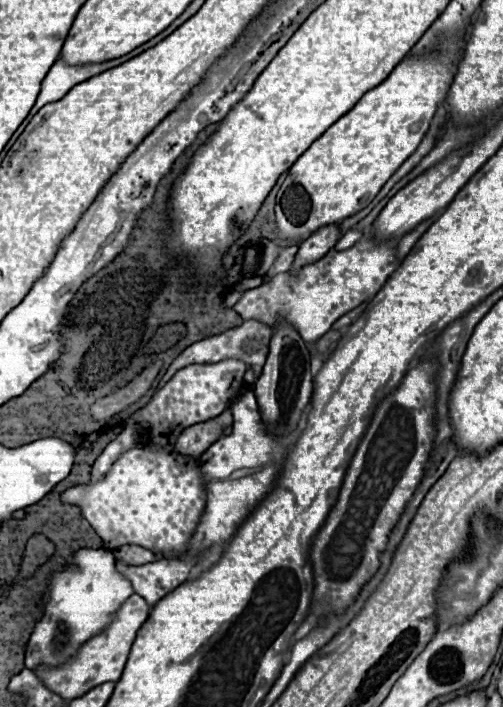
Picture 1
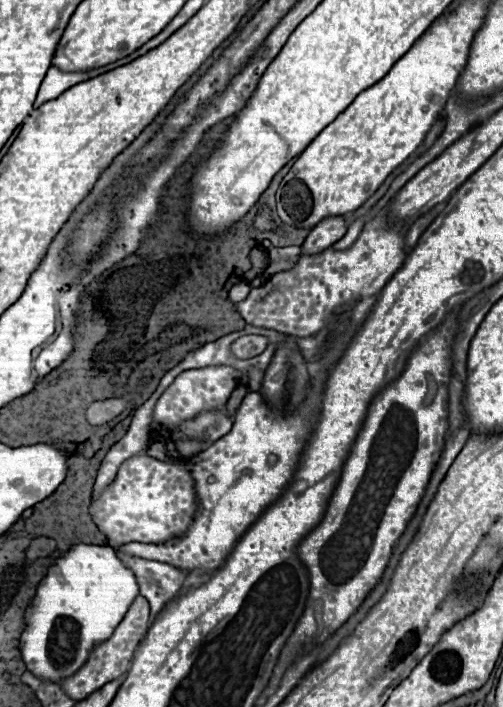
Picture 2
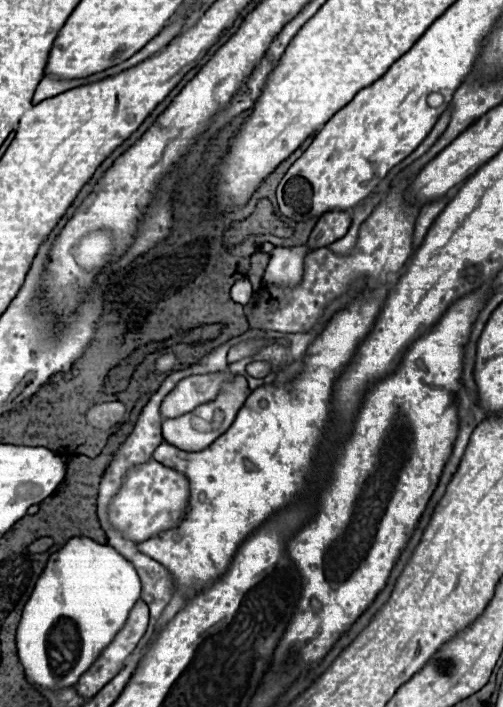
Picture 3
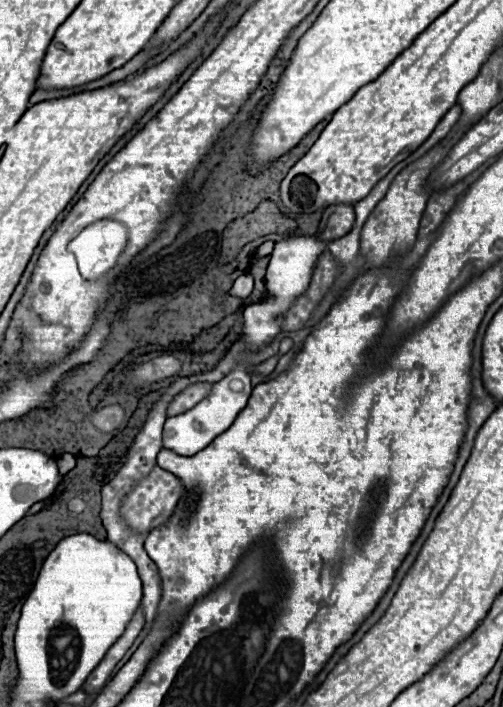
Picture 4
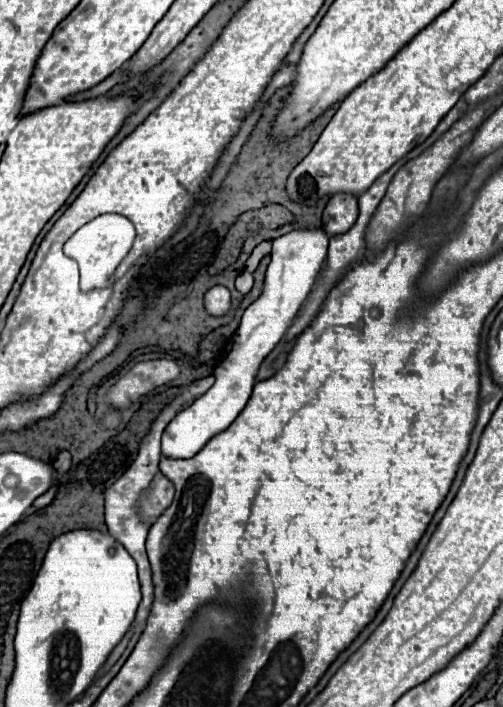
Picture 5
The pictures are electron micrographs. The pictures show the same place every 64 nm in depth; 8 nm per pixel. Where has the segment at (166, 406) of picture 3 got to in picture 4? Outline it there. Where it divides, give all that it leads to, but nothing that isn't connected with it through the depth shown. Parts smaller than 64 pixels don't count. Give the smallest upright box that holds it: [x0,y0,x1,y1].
[168,382,214,416]

